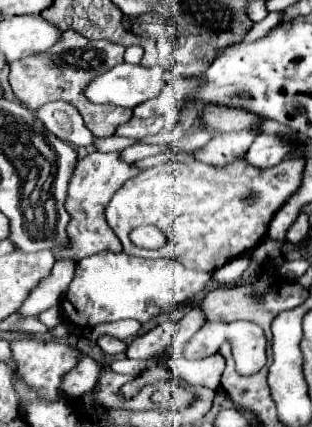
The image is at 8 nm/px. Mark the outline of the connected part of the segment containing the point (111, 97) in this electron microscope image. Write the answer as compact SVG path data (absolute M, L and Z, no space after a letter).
M121 63L111 71L91 79L83 95L91 103L109 103L119 107L137 107L139 103L153 99L165 87L161 67L141 67Z

